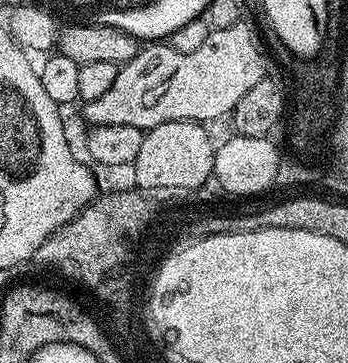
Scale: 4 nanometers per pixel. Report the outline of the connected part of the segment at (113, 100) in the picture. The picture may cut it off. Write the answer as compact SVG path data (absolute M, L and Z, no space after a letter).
M248 21L235 23L231 30L231 39L210 39L205 37L197 49L191 53L181 53L166 42L152 42L140 46L139 52L128 63L122 64L113 80L113 86L102 97L82 104L82 115L92 128L107 125L131 125L142 129L150 129L157 125L165 125L169 121L190 119L206 124L207 119L219 119L230 116L237 101L245 97L245 92L257 81L265 77L263 71L263 43L255 32L255 27Z

